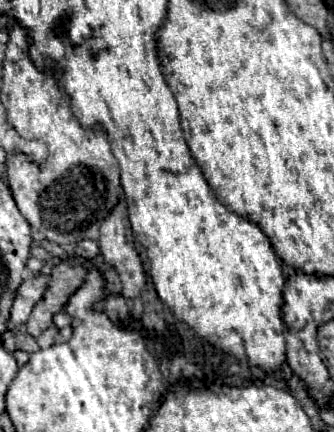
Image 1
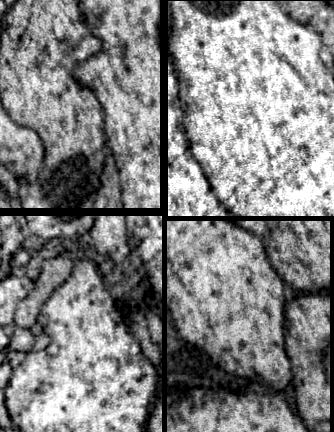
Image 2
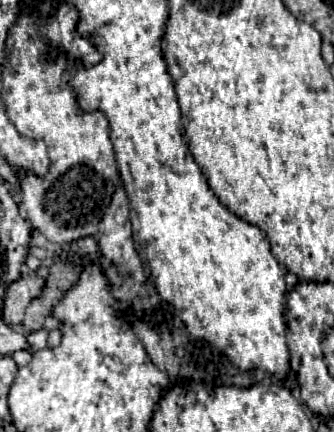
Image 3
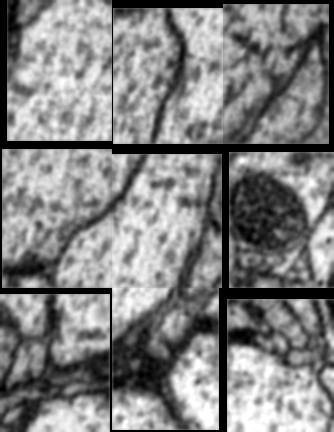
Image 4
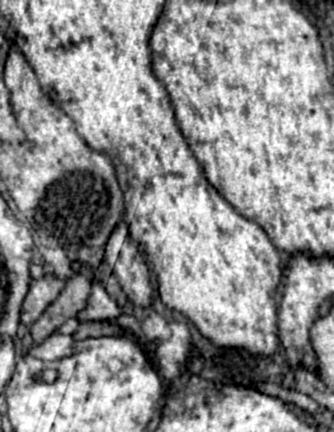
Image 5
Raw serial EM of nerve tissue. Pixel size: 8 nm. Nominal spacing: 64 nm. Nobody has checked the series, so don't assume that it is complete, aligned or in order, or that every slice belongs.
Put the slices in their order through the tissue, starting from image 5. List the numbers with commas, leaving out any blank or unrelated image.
5, 4, 1, 3, 2

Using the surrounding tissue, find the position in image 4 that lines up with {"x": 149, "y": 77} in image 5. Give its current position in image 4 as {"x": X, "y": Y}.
{"x": 185, "y": 85}

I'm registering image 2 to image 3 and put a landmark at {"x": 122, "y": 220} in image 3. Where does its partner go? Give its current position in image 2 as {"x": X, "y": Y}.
{"x": 117, "y": 220}

